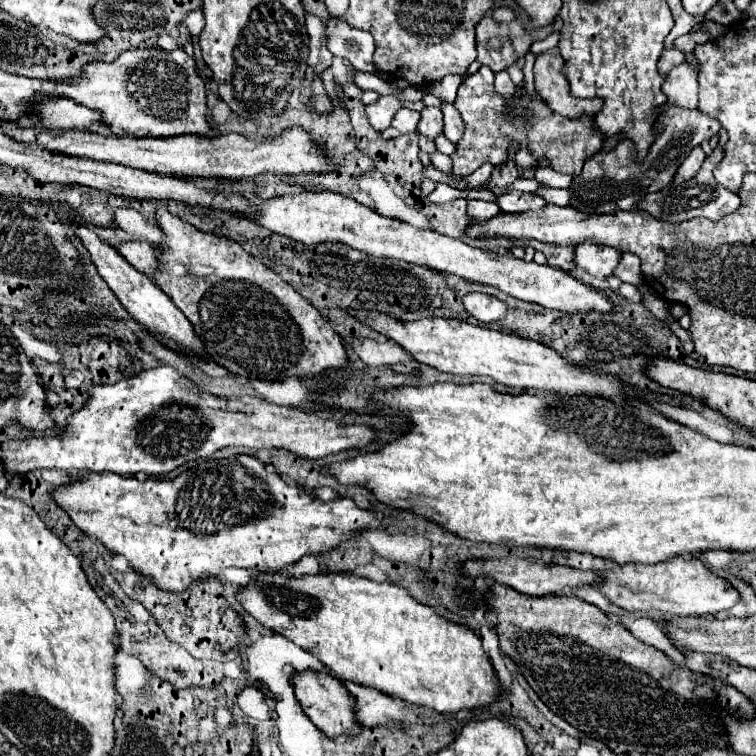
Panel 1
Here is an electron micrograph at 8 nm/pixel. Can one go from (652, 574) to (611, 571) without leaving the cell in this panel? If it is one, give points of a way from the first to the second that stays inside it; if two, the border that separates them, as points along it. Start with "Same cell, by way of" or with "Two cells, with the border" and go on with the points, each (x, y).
Same cell, by way of (631, 578)

